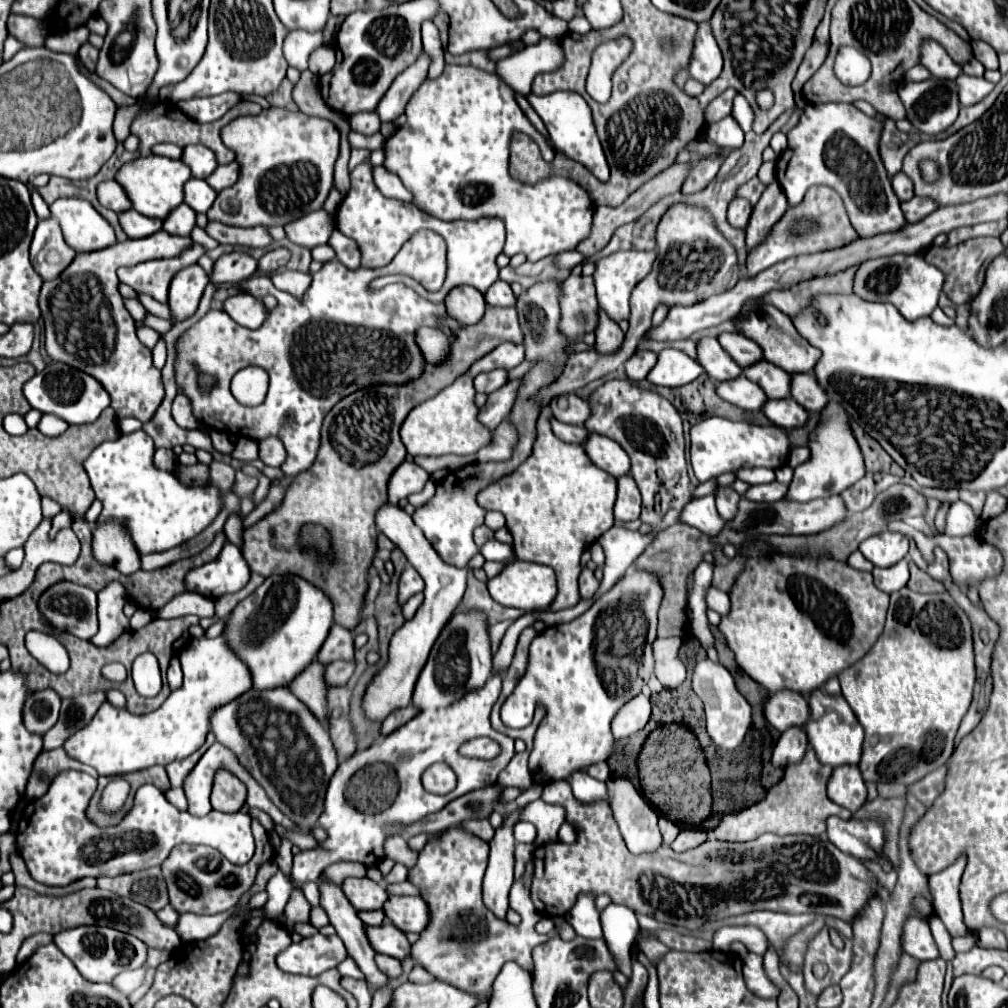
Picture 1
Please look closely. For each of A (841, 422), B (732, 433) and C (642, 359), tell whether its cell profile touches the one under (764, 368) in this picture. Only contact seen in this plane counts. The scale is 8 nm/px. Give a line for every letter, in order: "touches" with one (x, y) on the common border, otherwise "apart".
A: apart
B: apart
C: apart

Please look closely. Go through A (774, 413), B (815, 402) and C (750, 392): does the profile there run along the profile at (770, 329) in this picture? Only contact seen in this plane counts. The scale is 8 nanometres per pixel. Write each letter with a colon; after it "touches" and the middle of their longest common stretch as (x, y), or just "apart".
A: apart
B: touches (802, 373)
C: apart

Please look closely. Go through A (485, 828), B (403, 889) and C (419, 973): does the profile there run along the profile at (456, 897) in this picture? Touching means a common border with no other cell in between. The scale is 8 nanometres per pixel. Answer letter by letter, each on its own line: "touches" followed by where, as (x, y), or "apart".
A: touches (475, 835)
B: touches (416, 885)
C: touches (427, 970)

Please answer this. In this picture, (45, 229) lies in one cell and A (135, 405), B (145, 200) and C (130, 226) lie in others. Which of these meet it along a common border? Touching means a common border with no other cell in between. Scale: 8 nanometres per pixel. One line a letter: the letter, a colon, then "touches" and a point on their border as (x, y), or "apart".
A: touches (61, 271)
B: apart
C: apart

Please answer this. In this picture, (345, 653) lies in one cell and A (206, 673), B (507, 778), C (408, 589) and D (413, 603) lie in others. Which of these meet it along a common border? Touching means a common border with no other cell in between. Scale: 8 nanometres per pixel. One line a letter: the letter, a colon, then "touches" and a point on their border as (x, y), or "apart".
A: apart
B: apart
C: apart
D: apart

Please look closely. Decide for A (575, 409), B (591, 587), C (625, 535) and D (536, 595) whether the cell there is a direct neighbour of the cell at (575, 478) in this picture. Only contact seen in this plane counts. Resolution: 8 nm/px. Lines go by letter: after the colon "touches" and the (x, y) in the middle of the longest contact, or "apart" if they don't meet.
A: touches (552, 412)
B: touches (577, 582)
C: touches (605, 531)
D: touches (554, 573)

